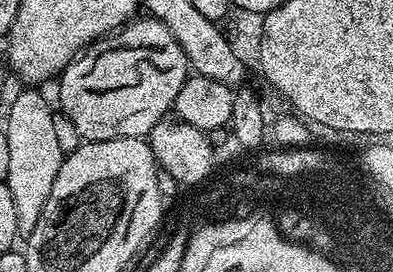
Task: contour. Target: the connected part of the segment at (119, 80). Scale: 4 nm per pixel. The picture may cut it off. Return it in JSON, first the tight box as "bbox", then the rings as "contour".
{"bbox":[58,16,189,142],"contour":[[[139,16],[119,27],[118,30],[104,34],[91,43],[79,57],[58,75],[58,109],[73,122],[83,142],[100,142],[118,138],[146,139],[151,130],[162,118],[172,113],[177,96],[189,77],[189,63],[181,44],[157,18]]]}

